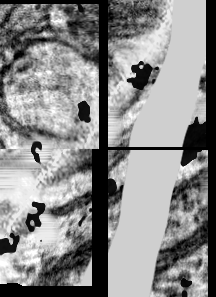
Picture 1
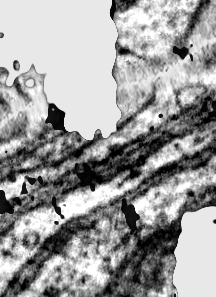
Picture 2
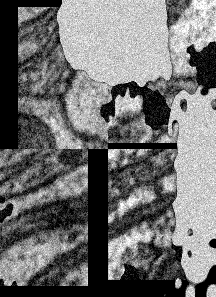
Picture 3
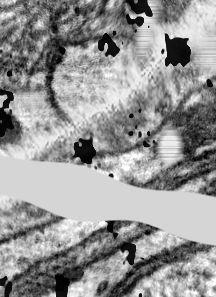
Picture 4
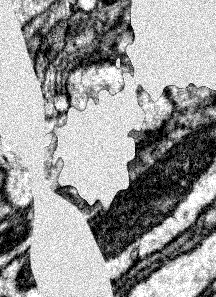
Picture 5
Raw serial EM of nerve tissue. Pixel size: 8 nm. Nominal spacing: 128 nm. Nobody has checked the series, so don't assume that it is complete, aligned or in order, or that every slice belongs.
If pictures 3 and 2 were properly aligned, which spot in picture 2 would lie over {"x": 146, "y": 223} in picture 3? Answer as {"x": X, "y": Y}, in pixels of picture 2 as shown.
{"x": 161, "y": 209}

